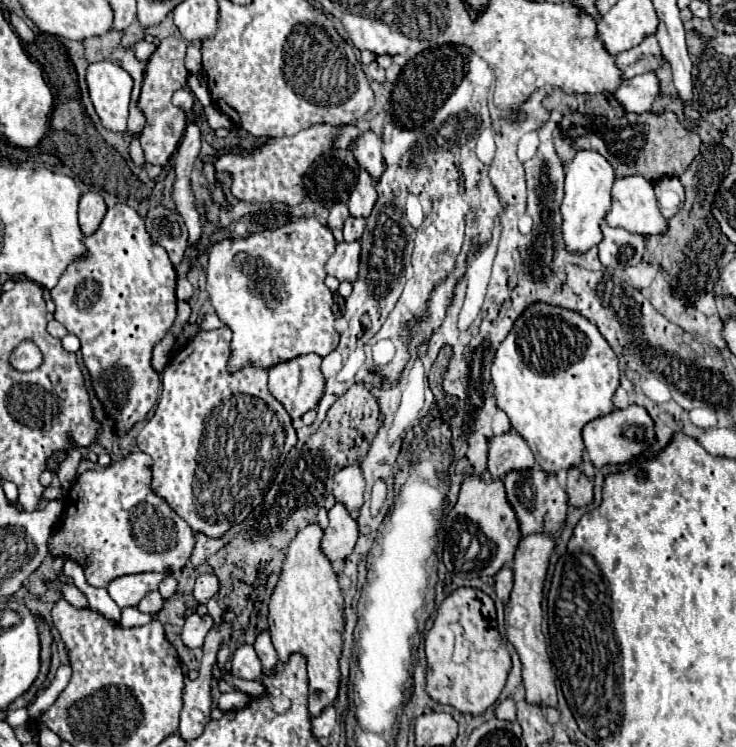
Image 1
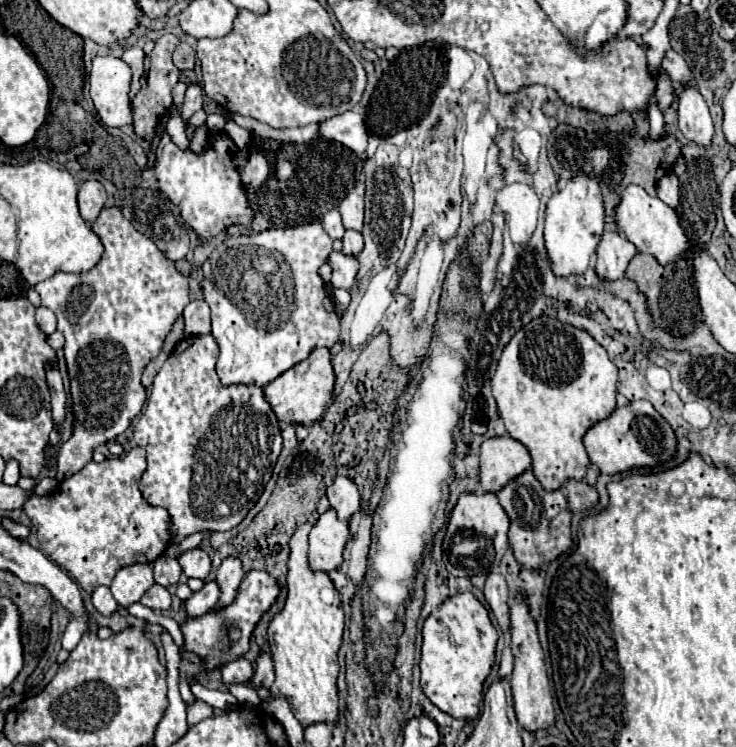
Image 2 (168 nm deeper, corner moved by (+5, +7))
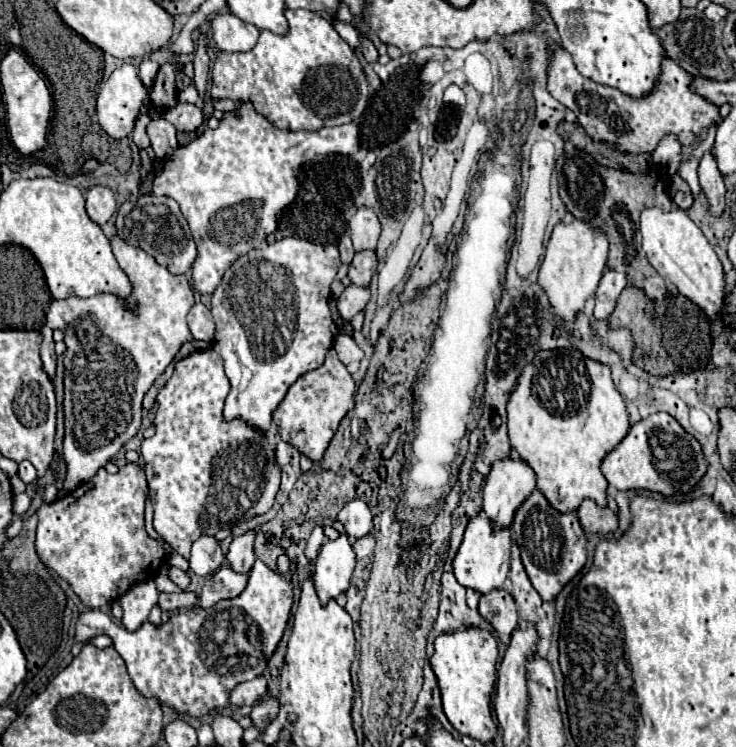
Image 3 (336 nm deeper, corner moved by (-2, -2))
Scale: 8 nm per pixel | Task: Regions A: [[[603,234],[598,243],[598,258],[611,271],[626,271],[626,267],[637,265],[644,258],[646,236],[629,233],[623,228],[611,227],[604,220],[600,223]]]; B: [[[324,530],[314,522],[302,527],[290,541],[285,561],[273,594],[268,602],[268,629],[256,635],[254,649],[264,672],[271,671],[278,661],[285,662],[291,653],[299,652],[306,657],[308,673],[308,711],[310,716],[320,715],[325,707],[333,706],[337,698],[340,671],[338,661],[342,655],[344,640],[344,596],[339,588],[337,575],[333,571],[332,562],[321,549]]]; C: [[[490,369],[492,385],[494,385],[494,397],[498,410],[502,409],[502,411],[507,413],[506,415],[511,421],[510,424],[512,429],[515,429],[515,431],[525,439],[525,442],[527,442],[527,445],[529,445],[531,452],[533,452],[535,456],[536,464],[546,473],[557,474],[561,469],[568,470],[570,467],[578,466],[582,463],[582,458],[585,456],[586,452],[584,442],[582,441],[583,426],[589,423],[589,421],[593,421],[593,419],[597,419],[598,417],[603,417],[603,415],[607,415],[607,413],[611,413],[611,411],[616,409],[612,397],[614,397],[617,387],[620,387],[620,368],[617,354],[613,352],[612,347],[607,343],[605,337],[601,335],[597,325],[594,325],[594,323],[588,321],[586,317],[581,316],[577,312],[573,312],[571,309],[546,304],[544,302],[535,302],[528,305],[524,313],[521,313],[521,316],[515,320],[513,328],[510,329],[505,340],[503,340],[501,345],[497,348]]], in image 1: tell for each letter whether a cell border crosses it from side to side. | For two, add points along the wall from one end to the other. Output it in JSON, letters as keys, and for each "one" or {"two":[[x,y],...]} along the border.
{"A":"one","B":{"two":[[268,629],[272,647],[279,660]]},"C":"one"}

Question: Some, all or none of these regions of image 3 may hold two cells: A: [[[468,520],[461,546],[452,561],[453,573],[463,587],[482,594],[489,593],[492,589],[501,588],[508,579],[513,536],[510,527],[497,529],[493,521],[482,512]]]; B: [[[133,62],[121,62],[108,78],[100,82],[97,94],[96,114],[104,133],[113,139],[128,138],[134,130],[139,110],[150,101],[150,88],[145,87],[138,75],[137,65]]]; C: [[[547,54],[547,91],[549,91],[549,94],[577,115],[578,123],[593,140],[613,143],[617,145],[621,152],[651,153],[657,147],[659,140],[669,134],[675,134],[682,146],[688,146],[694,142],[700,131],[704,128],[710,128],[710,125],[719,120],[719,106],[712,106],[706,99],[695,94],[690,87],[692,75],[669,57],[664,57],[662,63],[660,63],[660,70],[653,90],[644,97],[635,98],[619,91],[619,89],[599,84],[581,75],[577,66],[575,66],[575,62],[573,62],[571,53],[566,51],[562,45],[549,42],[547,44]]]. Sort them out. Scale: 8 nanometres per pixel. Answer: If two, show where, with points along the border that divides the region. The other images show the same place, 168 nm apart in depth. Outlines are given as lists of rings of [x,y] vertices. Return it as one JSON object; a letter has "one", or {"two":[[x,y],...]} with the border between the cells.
{"A":"one","B":"one","C":"one"}

